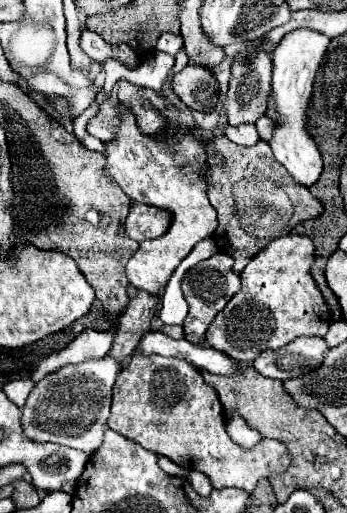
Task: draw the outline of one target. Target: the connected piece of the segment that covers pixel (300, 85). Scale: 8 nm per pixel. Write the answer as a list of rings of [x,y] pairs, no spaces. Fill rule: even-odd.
[[[295,29],[285,37],[277,49],[273,51],[273,101],[277,109],[275,119],[275,131],[269,141],[273,157],[293,175],[293,179],[305,187],[311,187],[321,171],[323,171],[323,159],[319,153],[319,147],[309,133],[307,125],[307,111],[313,97],[313,83],[315,75],[323,63],[325,51],[329,45],[329,37],[321,33],[313,33],[311,29]]]

